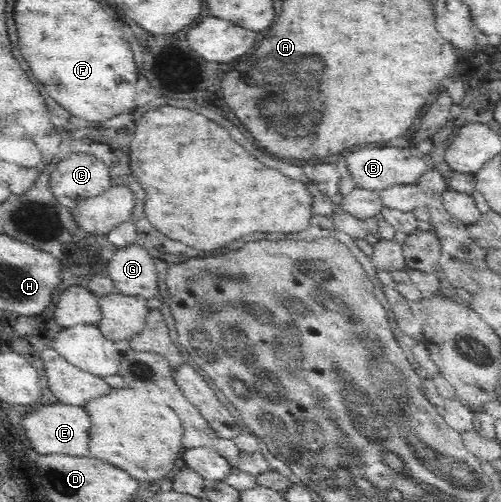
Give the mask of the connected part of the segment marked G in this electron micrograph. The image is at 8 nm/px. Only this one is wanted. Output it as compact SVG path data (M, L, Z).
M140 244L117 249L103 274L111 277L115 292L146 301L158 296L155 263L149 251Z

